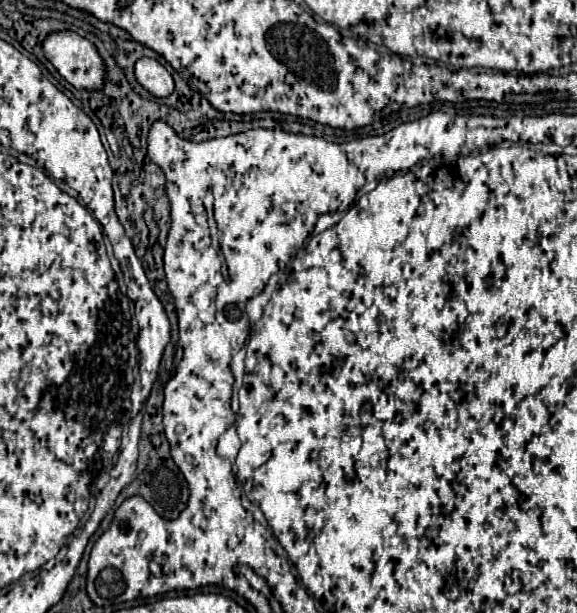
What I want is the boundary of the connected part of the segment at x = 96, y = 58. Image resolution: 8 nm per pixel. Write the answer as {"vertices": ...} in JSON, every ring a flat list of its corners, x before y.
{"vertices":[[64,29,64,31,52,31,44,41,42,41,42,51,46,59,56,67,56,71,76,89,88,89,88,91,100,91,104,87,106,79,106,65,104,59,100,57,98,49,94,47,92,41,86,37,78,35,76,31]]}

